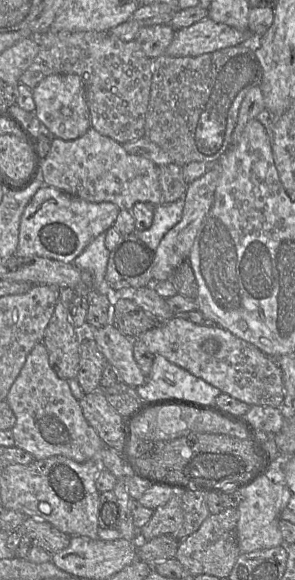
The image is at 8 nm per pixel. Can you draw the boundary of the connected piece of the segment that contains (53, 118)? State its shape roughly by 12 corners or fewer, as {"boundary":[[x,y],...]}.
{"boundary":[[46,77],[32,90],[35,116],[53,137],[91,127],[82,79]]}

